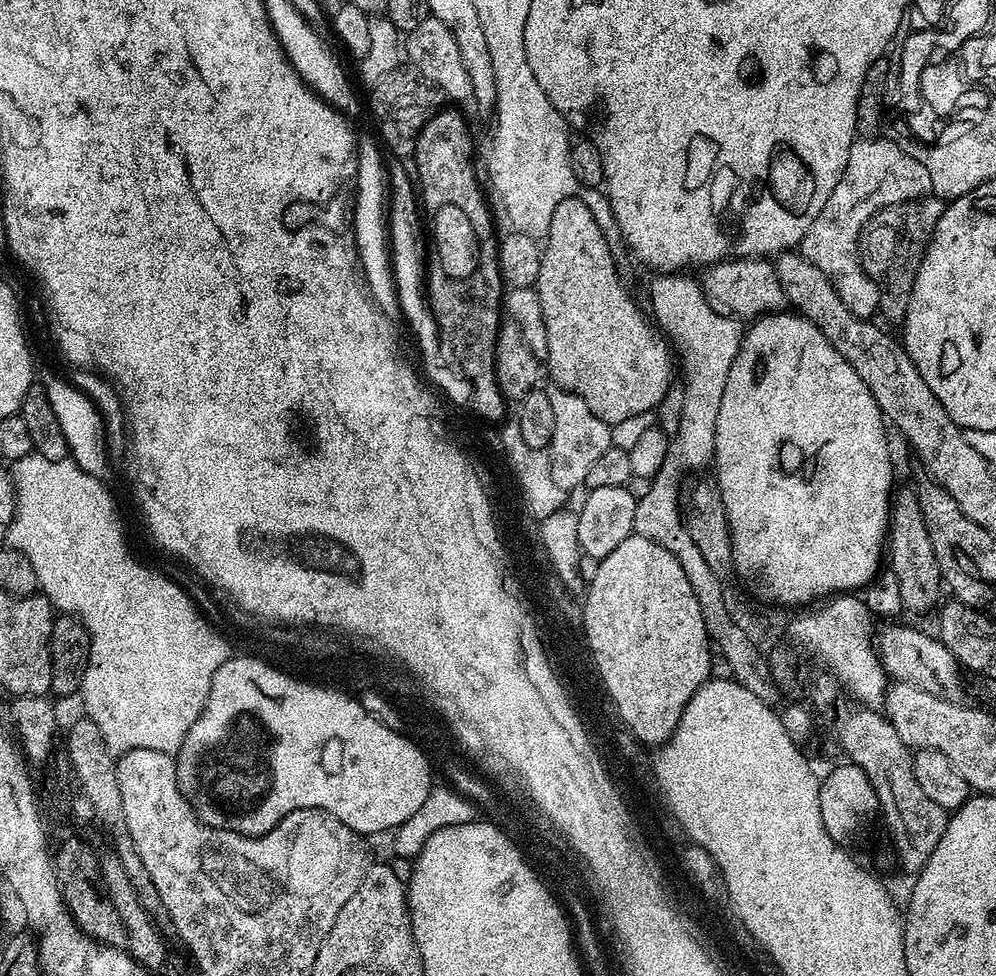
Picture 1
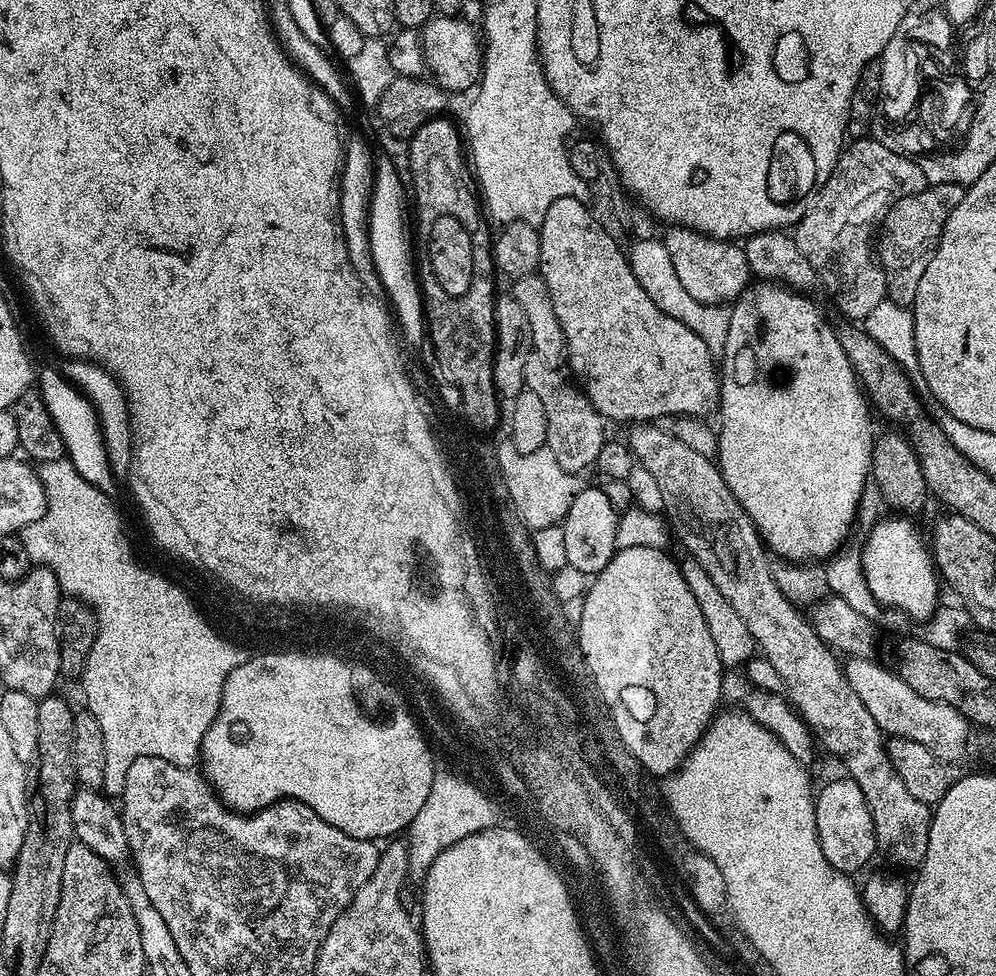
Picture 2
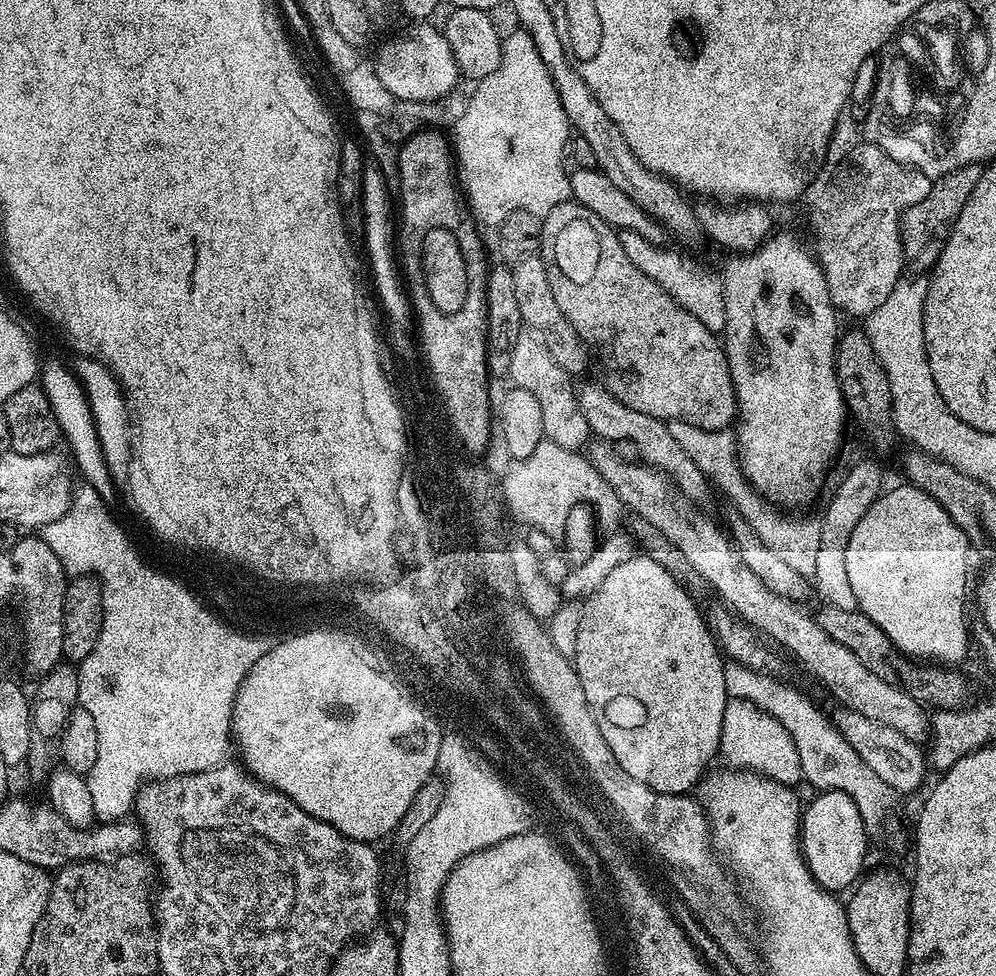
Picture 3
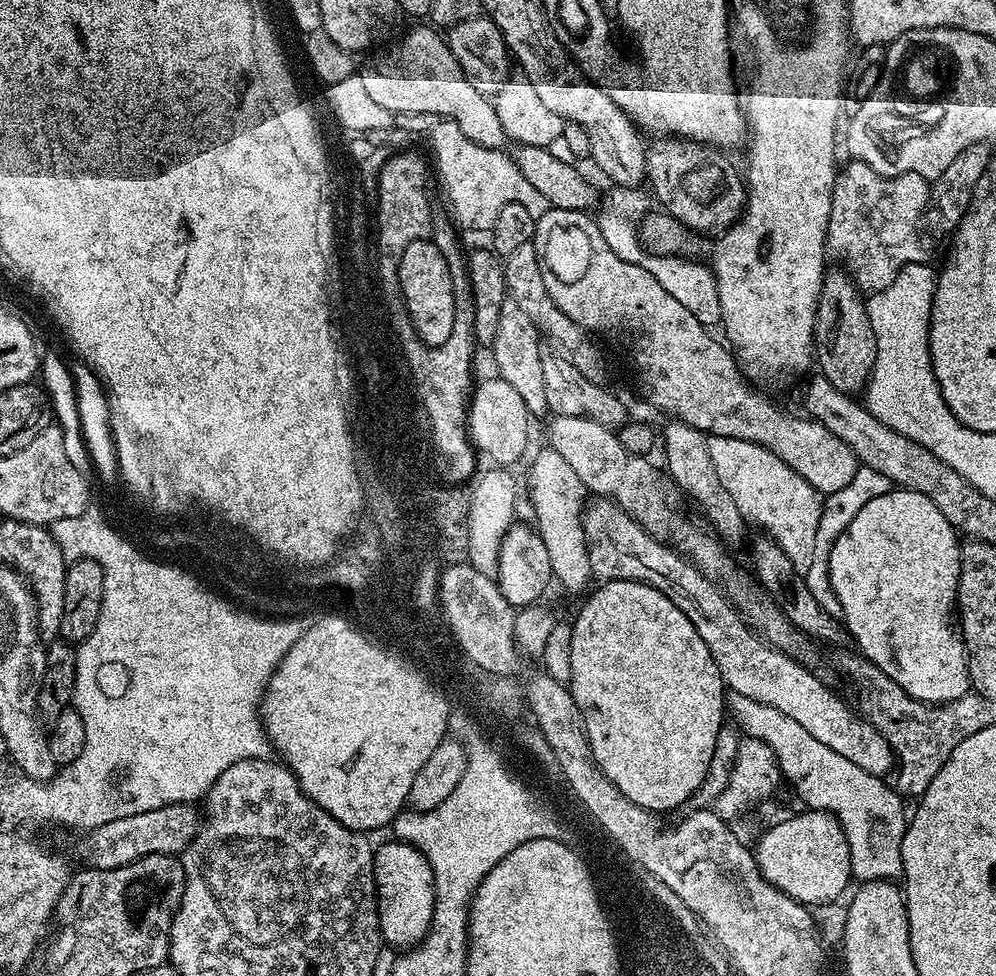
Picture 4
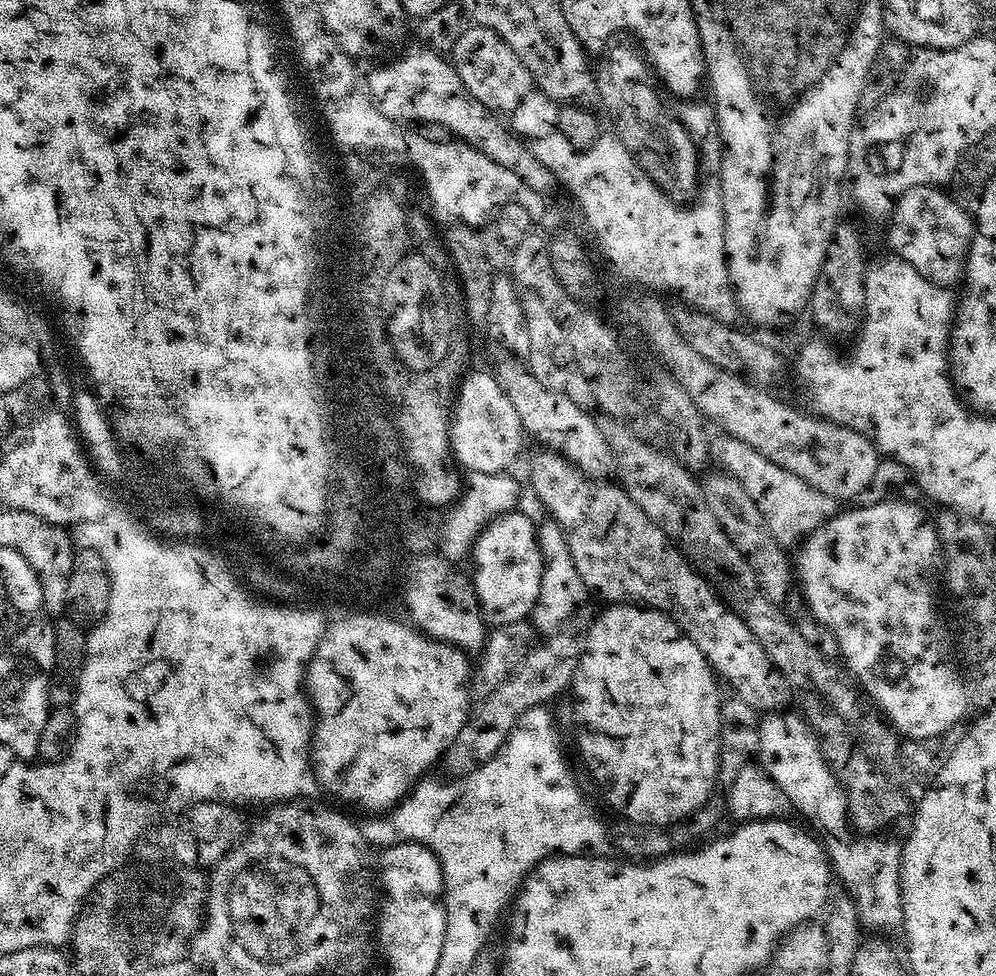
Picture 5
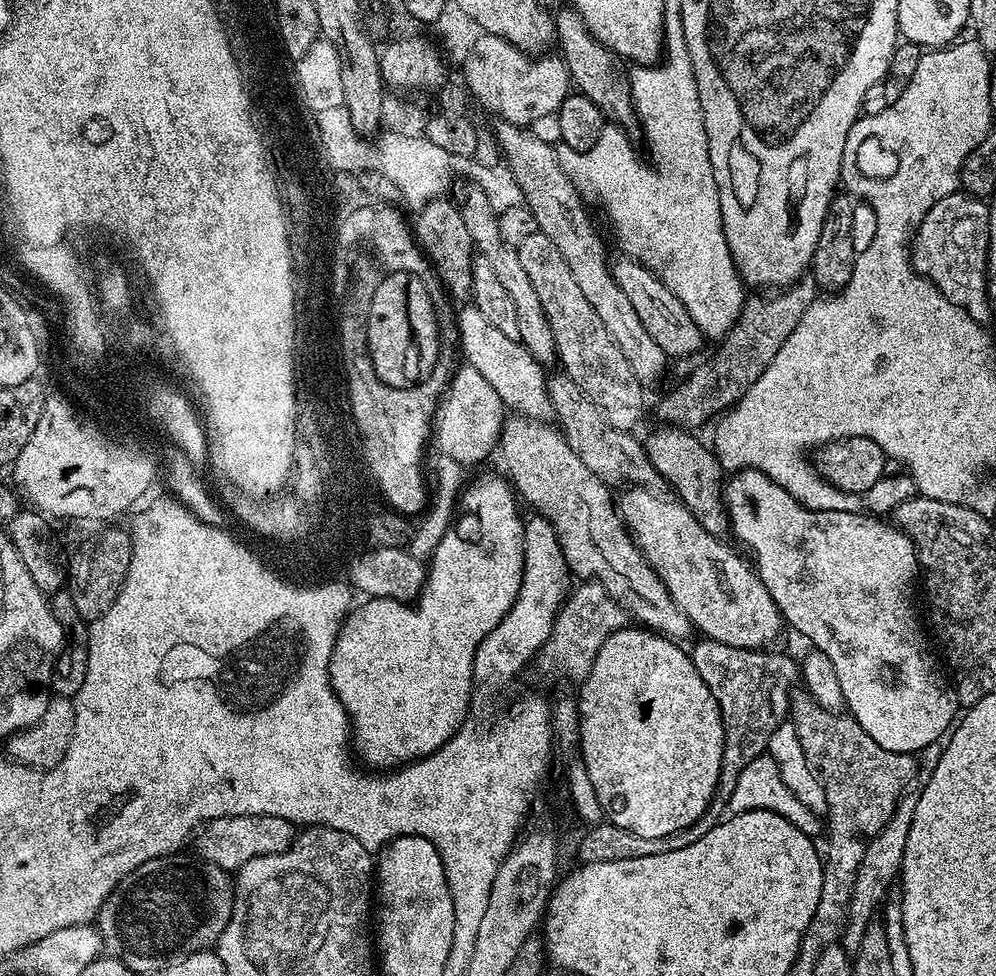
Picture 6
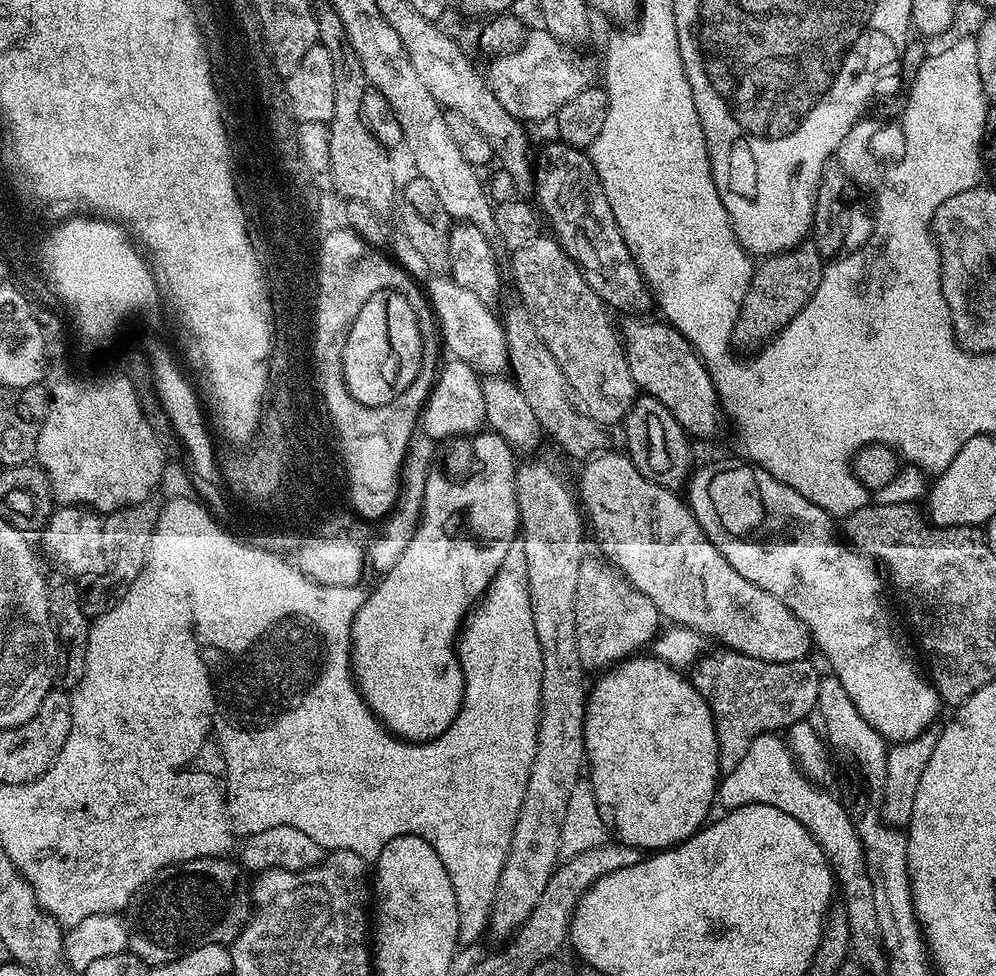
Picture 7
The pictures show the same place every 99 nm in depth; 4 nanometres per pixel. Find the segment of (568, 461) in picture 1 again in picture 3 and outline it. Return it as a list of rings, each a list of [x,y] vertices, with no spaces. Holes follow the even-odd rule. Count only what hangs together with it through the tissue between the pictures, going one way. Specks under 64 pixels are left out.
[[[527,330],[521,331],[518,342],[514,342],[507,379],[512,380],[511,383],[517,388],[530,390],[534,398],[538,398],[538,407],[542,410],[542,426],[547,439],[573,453],[579,453],[583,444],[589,443],[588,423],[576,401],[573,381],[568,373],[562,370],[562,366],[558,366],[558,362],[550,358],[550,350],[546,350],[546,346],[542,346],[538,337]]]

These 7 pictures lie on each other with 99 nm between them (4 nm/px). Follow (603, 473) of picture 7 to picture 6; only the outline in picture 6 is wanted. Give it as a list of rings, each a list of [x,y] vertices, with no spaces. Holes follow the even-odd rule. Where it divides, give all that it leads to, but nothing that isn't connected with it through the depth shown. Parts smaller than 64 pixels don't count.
[[[628,486],[618,496],[618,515],[624,521],[640,552],[648,559],[648,565],[658,574],[666,586],[670,598],[686,614],[689,625],[700,631],[703,637],[717,640],[726,646],[735,648],[763,649],[782,628],[782,617],[774,598],[756,575],[755,567],[744,560],[721,537],[710,534],[694,518],[694,514],[675,495],[667,496],[664,492],[655,492],[652,486]]]

